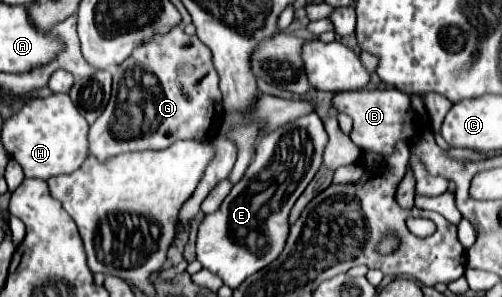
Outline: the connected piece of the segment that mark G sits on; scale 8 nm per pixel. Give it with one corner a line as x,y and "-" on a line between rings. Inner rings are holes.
179,27
159,39
151,39
137,47
113,73
111,99
101,117
89,127
89,155
105,163
107,159
131,151
159,151
167,149
179,139
215,139
223,121
219,75
215,71
211,51
197,35
185,35

